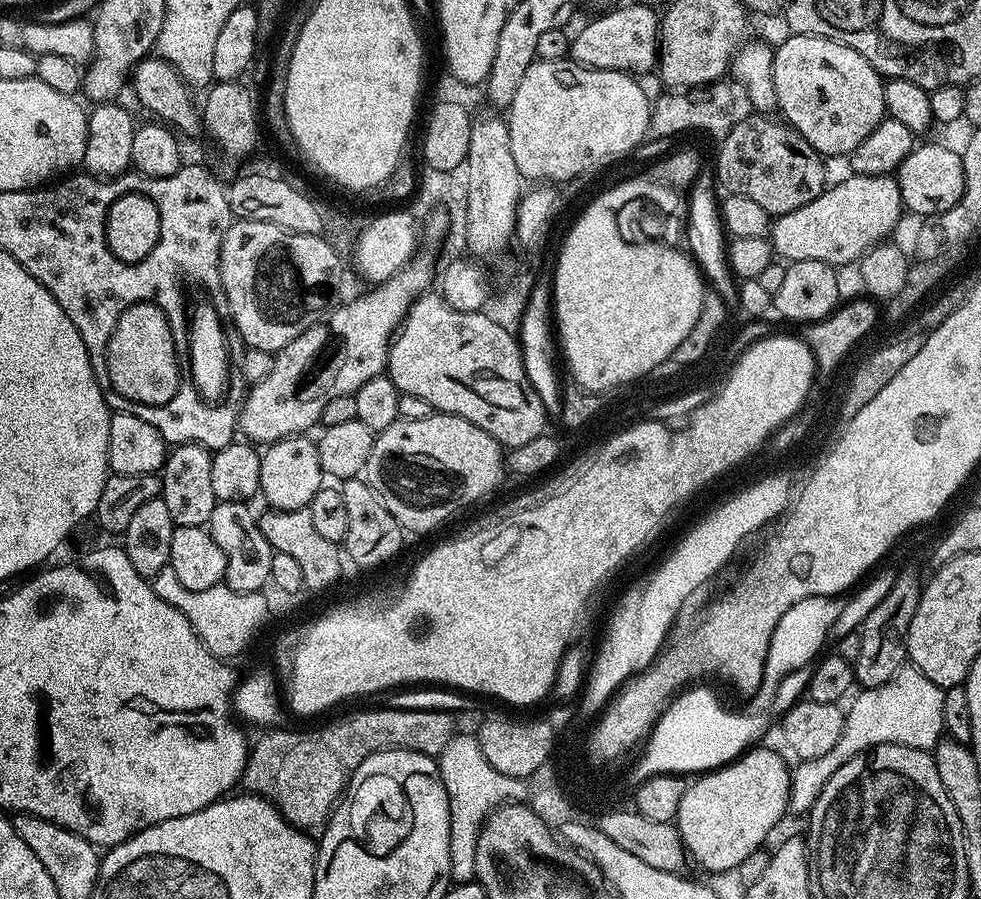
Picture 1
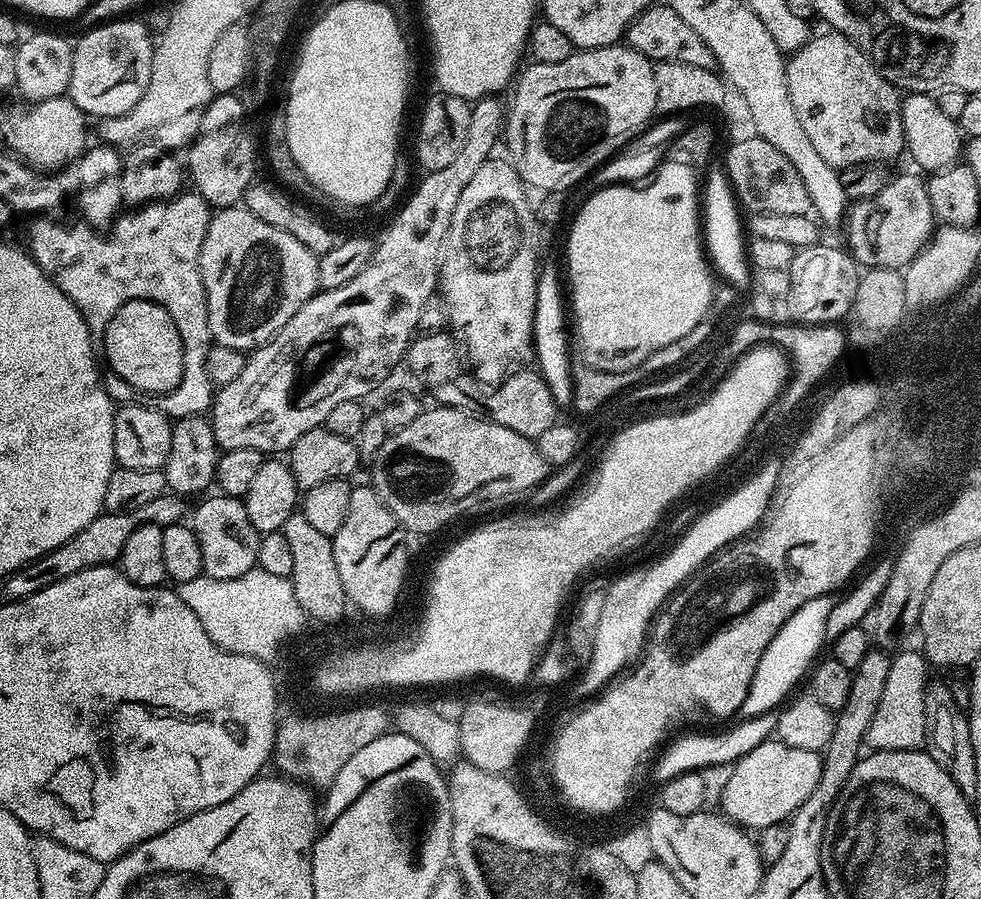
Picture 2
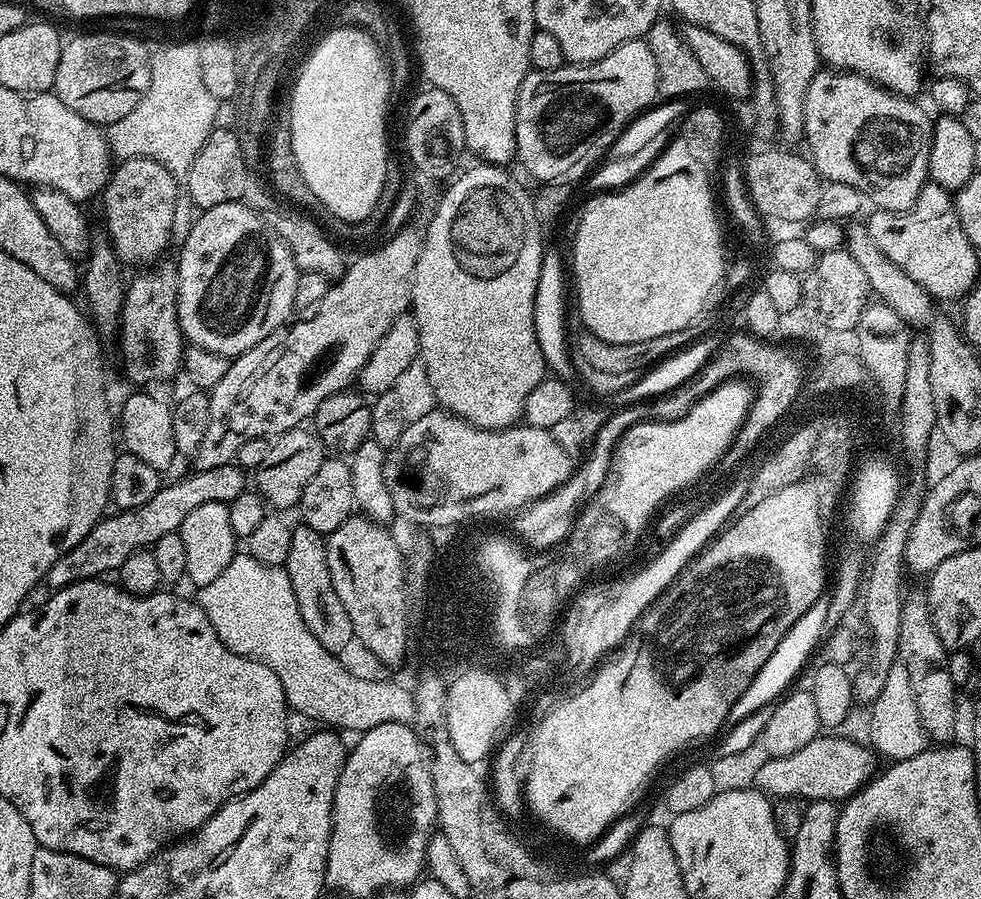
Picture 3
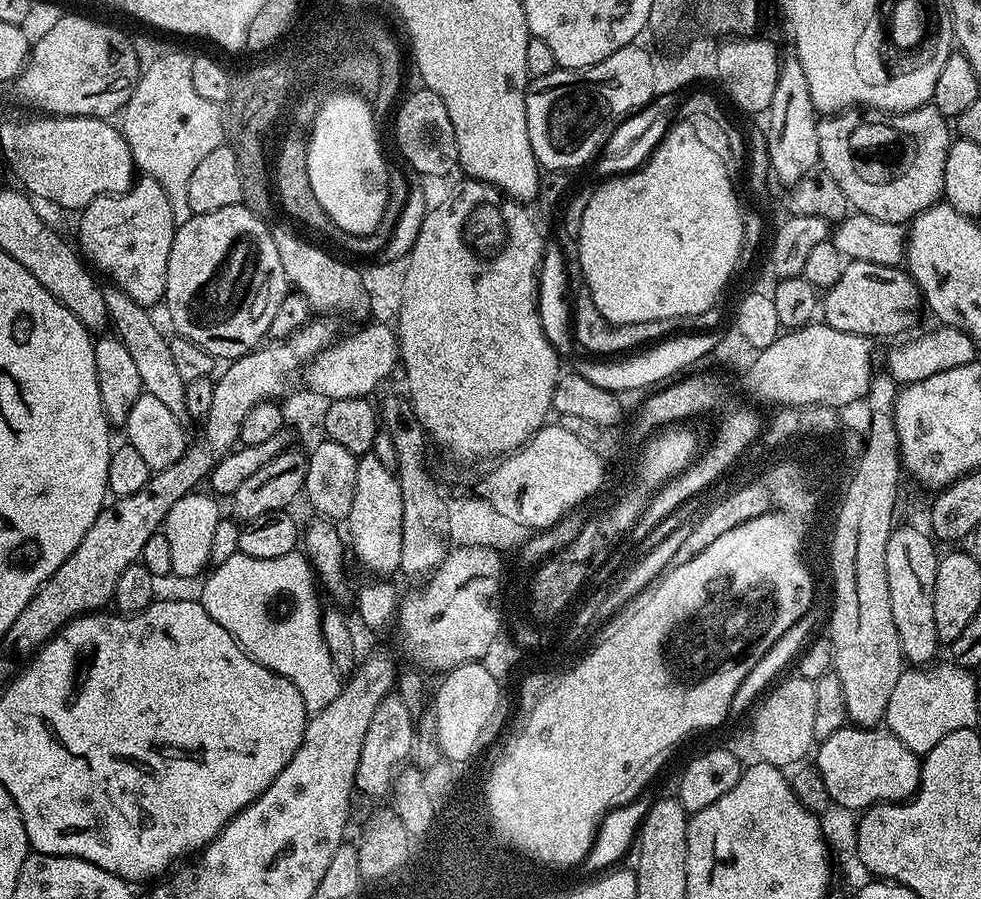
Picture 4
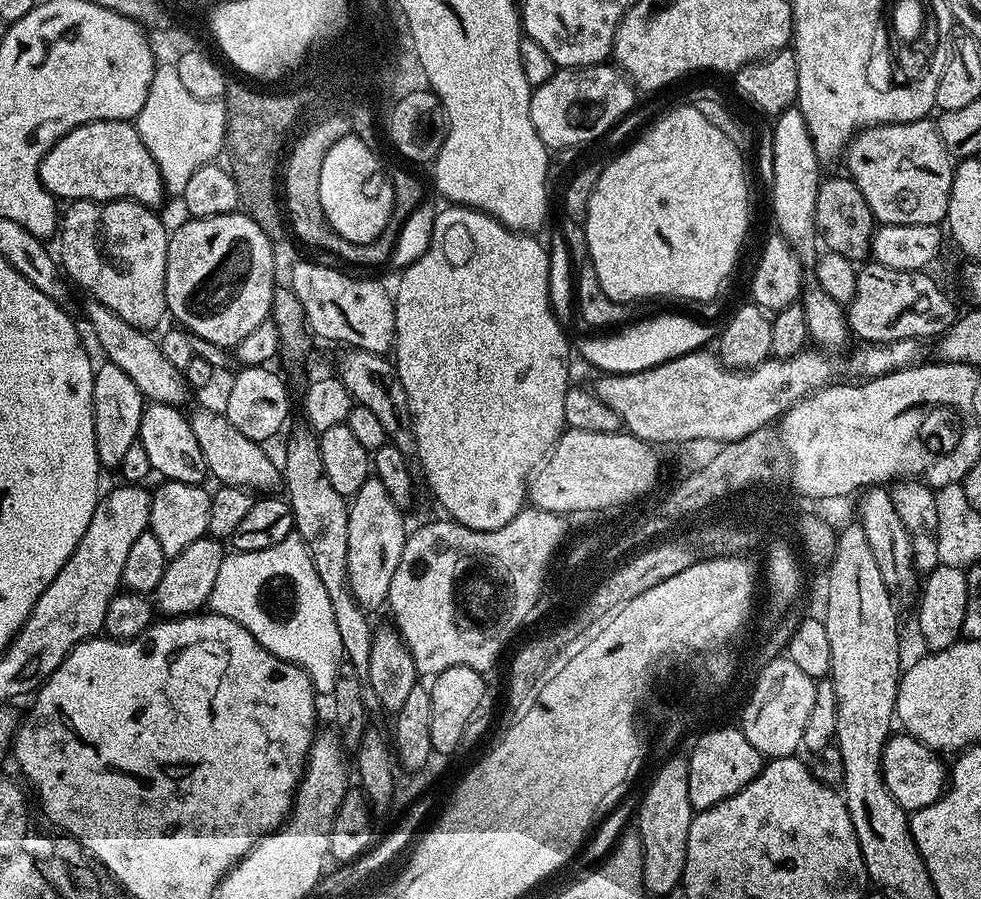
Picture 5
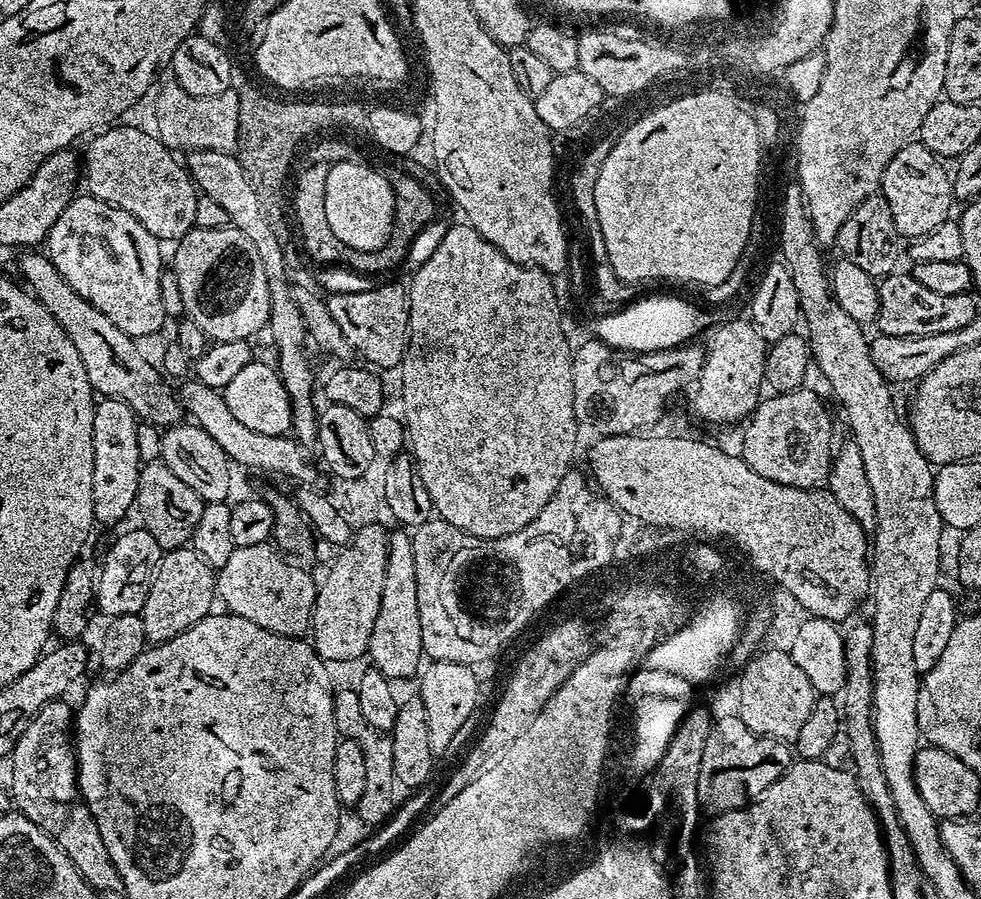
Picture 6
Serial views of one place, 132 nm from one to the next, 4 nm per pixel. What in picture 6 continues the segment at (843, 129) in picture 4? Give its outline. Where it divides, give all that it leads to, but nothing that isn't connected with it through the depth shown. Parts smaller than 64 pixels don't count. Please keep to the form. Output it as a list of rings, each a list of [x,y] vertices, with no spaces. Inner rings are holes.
[[[913,142],[902,146],[886,166],[882,174],[878,192],[886,198],[890,214],[894,214],[894,226],[905,241],[919,240],[940,226],[953,215],[954,193],[952,176],[943,168],[941,157],[936,156],[926,146]]]

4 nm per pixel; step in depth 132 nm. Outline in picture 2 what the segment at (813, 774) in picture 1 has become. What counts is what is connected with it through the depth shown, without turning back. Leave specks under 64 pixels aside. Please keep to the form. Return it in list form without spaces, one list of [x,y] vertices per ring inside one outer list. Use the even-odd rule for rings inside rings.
[[[897,651],[890,659],[890,674],[886,677],[886,690],[882,690],[882,702],[878,702],[878,710],[874,710],[874,718],[868,727],[867,747],[878,752],[894,750],[914,752],[924,748],[926,730],[924,692],[930,683],[928,677],[930,665],[919,651],[904,651]]]

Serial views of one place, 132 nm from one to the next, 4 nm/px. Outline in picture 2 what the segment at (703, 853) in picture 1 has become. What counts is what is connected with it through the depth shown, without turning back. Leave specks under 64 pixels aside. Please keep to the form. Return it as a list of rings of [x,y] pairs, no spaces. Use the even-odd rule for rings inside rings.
[[[775,738],[762,741],[760,745],[755,746],[731,765],[732,773],[729,774],[728,781],[720,792],[720,804],[724,807],[723,815],[745,830],[759,830],[766,826],[785,823],[792,813],[798,810],[798,806],[802,806],[802,802],[810,798],[810,790],[814,790],[820,777],[821,759],[821,753],[794,750],[794,746],[786,746],[781,740]]]

